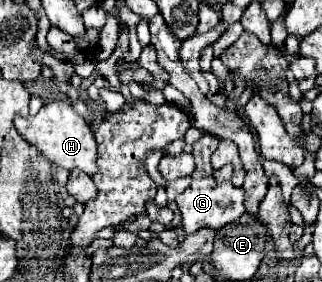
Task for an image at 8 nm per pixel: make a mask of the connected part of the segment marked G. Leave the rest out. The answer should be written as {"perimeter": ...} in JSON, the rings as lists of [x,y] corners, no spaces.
{"perimeter":[[[207,177],[207,179],[193,179],[191,185],[181,193],[177,195],[175,203],[179,205],[179,211],[183,215],[183,229],[187,235],[199,231],[199,229],[221,229],[225,227],[227,223],[231,221],[237,221],[239,215],[245,213],[245,207],[243,207],[243,195],[245,191],[235,187],[233,183],[215,183],[213,177]]]}

